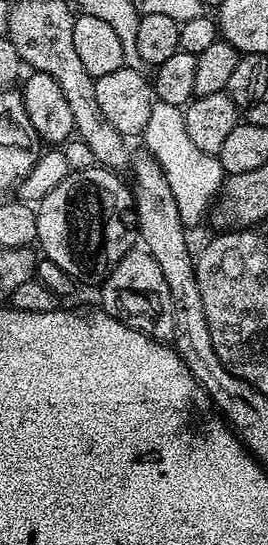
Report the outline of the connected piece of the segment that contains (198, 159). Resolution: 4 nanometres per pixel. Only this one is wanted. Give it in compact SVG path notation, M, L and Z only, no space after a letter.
M155 101L152 116L148 116L148 124L140 138L141 141L146 141L145 149L162 166L168 186L172 188L172 196L176 196L176 206L180 208L182 223L187 228L194 228L205 214L207 217L211 213L224 185L222 165L215 155L200 152L200 148L196 148L196 144L188 140L186 111L181 106Z

